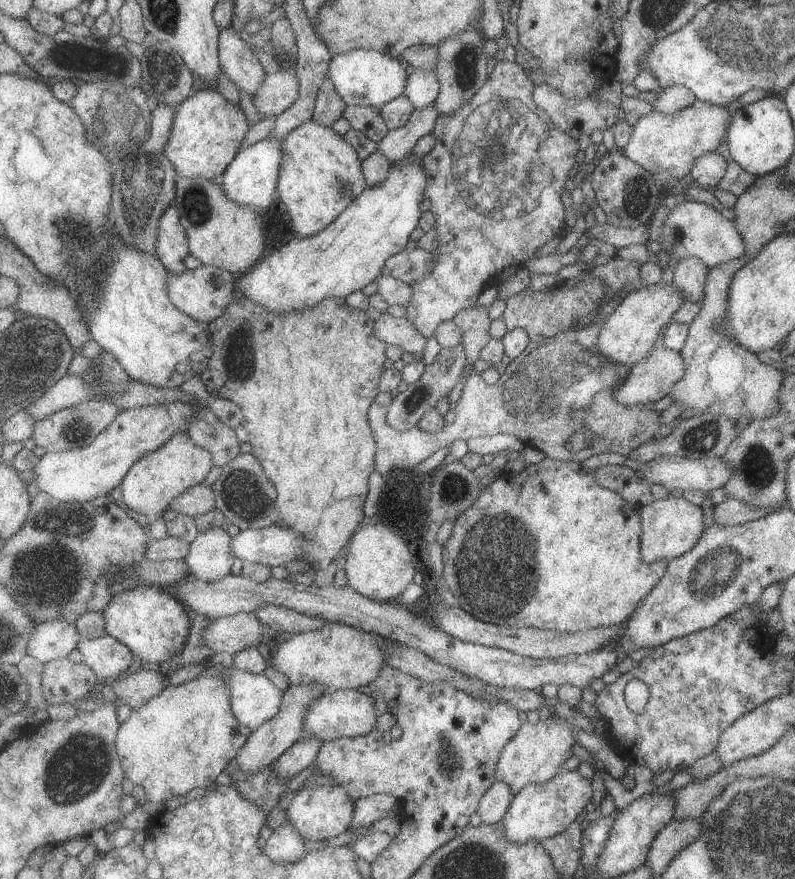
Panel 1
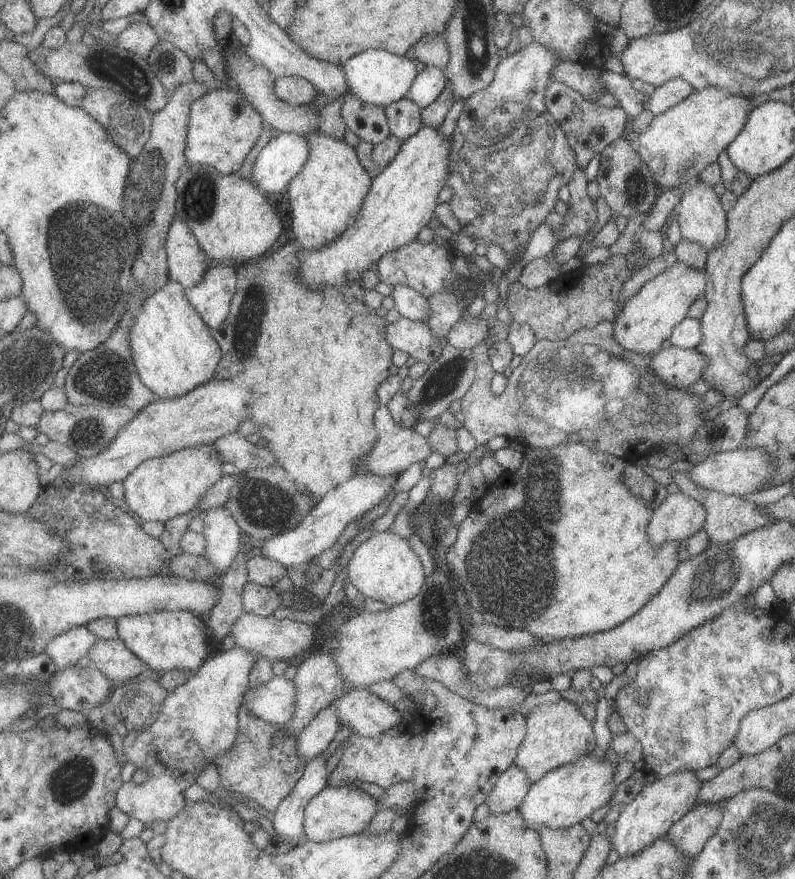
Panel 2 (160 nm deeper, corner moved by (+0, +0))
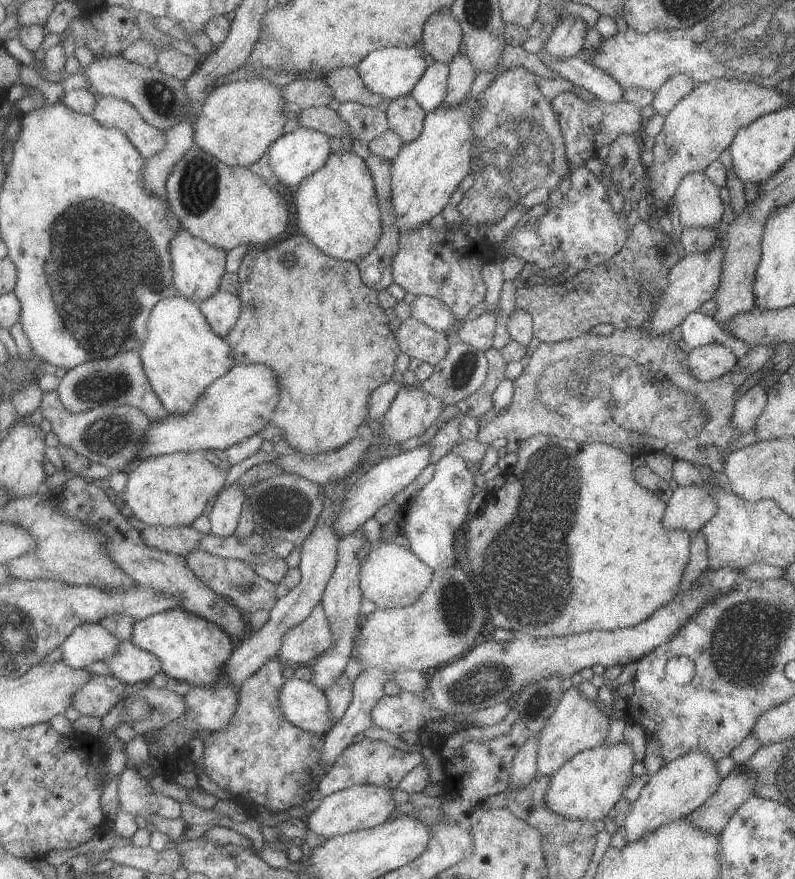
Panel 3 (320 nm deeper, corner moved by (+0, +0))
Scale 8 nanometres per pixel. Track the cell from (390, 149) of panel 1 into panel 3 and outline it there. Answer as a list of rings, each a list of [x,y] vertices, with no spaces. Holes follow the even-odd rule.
[[[459,52],[449,64],[448,94],[444,105],[457,105],[466,99],[476,76],[477,70],[471,60]]]

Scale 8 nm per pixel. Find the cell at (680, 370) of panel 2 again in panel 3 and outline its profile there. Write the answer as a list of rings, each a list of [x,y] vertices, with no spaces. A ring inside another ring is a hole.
[[[724,343],[693,347],[687,354],[691,373],[701,381],[711,381],[727,375],[737,364],[737,356]]]

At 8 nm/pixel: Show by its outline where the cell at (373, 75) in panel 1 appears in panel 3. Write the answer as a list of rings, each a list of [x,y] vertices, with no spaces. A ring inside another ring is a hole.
[[[386,47],[372,51],[358,63],[356,68],[364,84],[372,92],[392,100],[410,94],[416,86],[428,68],[424,56],[424,52],[415,47]]]

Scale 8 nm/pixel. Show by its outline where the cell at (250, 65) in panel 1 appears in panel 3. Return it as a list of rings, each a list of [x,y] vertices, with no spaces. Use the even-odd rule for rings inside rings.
[[[287,104],[290,108],[286,108],[286,110],[290,109],[291,116],[299,115],[300,122],[299,125],[302,127],[306,127],[309,129],[314,129],[315,131],[323,132],[327,134],[329,137],[347,137],[351,134],[351,128],[340,118],[340,115],[337,111],[330,109],[329,107],[310,107],[307,109],[296,108],[296,106]]]

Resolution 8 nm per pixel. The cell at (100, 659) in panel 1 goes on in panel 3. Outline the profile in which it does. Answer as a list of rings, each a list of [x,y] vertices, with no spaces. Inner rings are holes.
[[[123,641],[114,655],[105,660],[113,676],[128,684],[150,682],[154,674],[162,672],[161,660],[150,651],[136,646],[132,641]]]

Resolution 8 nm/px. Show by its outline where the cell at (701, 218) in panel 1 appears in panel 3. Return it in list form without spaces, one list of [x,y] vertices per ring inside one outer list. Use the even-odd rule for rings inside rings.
[[[705,172],[687,174],[680,181],[672,199],[672,206],[677,207],[684,227],[717,228],[725,211],[719,186],[716,186],[716,183]]]

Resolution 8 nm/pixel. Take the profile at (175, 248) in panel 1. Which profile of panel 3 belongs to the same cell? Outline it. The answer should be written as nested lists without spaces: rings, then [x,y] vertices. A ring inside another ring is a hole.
[[[181,228],[171,242],[173,279],[179,294],[198,306],[203,300],[214,296],[218,292],[222,275],[226,272],[226,255],[224,249],[213,247],[195,237],[188,229]]]

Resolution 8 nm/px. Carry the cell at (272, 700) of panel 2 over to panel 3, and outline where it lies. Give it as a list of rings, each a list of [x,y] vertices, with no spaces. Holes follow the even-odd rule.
[[[293,677],[279,691],[279,708],[298,728],[321,735],[335,725],[325,691],[310,681]]]

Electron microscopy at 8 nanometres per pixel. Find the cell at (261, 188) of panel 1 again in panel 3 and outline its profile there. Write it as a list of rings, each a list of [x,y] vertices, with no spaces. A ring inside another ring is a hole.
[[[300,126],[298,129],[294,129],[290,133],[284,133],[279,136],[270,146],[268,150],[269,165],[275,172],[276,180],[283,182],[287,186],[298,185],[301,180],[304,180],[307,176],[314,174],[317,170],[320,170],[331,155],[331,137],[320,131],[309,129]]]

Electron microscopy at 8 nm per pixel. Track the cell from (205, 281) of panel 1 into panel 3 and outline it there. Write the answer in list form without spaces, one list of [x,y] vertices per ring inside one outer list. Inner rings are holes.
[[[225,272],[218,292],[199,304],[212,330],[224,339],[234,328],[241,313],[240,287],[238,275]]]

